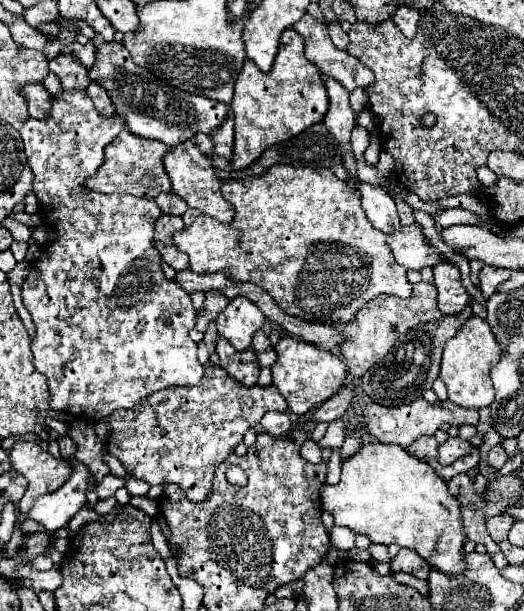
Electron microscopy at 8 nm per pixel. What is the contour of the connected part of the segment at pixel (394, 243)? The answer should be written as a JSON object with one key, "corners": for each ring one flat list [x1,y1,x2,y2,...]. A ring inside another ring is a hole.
{"corners":[[417,222,411,226,403,226,395,234,387,236,387,244,393,250,395,260,409,270,421,270,425,266,433,268,439,262,447,260,435,246,429,244,423,234,423,226]]}

